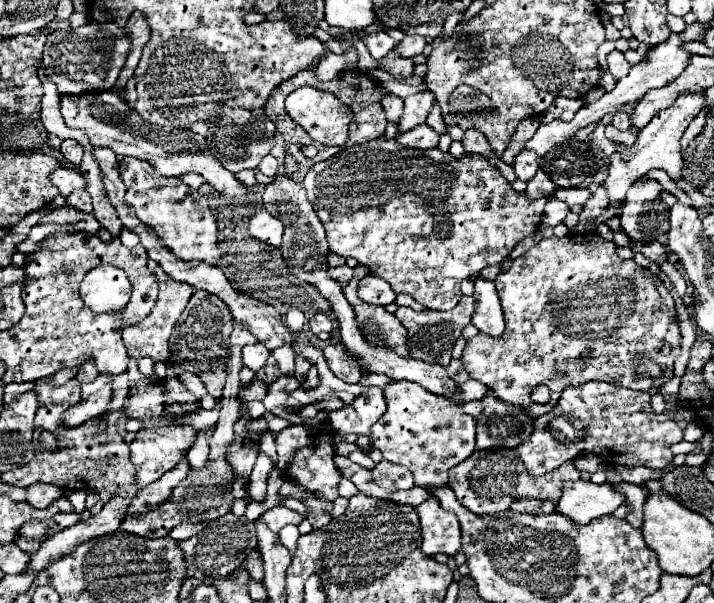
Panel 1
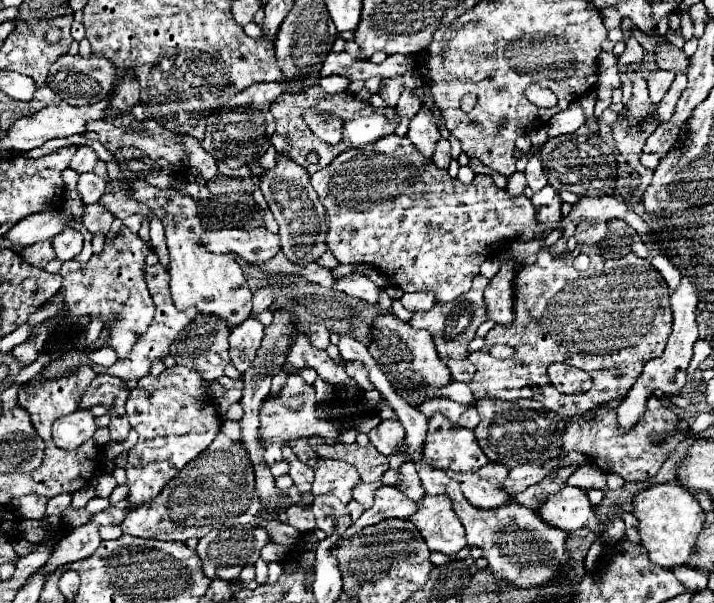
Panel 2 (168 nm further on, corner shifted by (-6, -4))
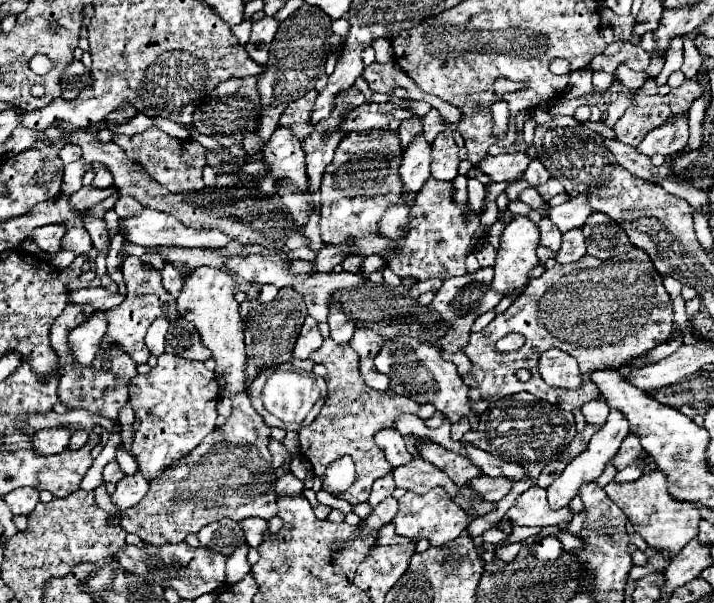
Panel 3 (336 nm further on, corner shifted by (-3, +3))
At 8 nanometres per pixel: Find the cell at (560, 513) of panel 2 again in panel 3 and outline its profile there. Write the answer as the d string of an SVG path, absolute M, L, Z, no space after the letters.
M533 485L507 511L507 519L511 523L515 523L515 525L545 527L545 525L561 525L565 521L571 521L573 519L573 511L571 511L571 507L551 509L551 505L547 503L545 489Z

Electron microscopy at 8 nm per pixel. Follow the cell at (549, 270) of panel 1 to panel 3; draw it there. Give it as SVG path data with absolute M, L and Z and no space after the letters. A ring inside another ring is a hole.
M633 249L633 251L625 253L623 257L613 257L607 261L595 259L587 254L575 263L557 263L551 271L543 271L541 277L529 279L525 291L511 303L511 307L505 313L497 315L483 331L471 333L465 353L471 359L473 367L463 377L463 383L469 389L477 387L481 391L483 399L487 399L487 401L499 401L505 395L529 391L537 397L543 397L545 401L551 401L553 405L559 405L565 411L573 411L573 409L581 409L587 401L601 397L601 391L589 379L589 373L593 373L595 369L619 369L627 359L639 357L641 353L647 353L655 345L667 341L671 337L671 331L673 331L671 297L665 291L663 279L657 273L651 257L643 249ZM509 333L521 333L525 337L525 345L513 353L497 353L493 343ZM547 349L561 349L579 361L579 367L583 373L583 385L579 391L571 391L571 395L567 391L543 391L545 383L539 375L537 359ZM521 367L525 367L533 373L529 383L517 383L515 371Z

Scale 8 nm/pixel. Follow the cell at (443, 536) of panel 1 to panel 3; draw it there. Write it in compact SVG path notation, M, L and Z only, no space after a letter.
M435 487L431 489L429 493L425 495L417 495L417 493L411 493L407 491L405 497L399 499L399 513L395 515L393 519L395 523L395 531L403 537L409 537L409 539L429 539L431 545L445 545L449 541L453 541L455 537L459 537L467 523L469 523L469 517L467 513L447 495L447 491L443 487Z

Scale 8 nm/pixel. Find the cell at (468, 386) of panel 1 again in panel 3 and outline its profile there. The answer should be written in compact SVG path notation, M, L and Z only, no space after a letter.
M325 339L323 345L315 353L311 353L309 359L313 363L321 363L327 367L327 375L325 375L327 399L325 399L317 419L311 425L301 427L301 431L299 431L301 455L311 463L313 471L319 477L323 477L323 469L327 467L327 463L331 459L351 455L357 465L357 479L341 499L349 501L351 505L363 503L369 497L373 481L393 471L387 465L387 459L383 457L383 451L373 445L375 431L383 429L383 427L393 427L393 419L401 413L415 413L421 419L431 419L437 409L433 405L415 403L393 391L377 391L377 389L367 387L357 369L359 357L355 357L355 353L349 345L335 345L335 341Z

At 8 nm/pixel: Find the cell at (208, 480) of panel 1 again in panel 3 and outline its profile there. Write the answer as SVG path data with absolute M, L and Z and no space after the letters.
M219 385L221 395L229 397L233 401L233 413L225 421L223 427L217 427L207 441L199 443L197 449L187 453L183 461L175 461L163 477L157 477L155 481L149 483L149 493L133 507L127 509L123 515L121 527L127 533L139 535L145 543L153 545L163 545L165 541L183 541L189 533L199 533L201 527L207 523L219 521L223 517L231 517L233 521L243 521L249 517L261 517L261 519L271 519L277 513L277 495L275 495L275 475L271 467L271 453L267 449L267 439L269 439L269 427L265 421L255 413L251 407L249 395L243 393L229 393L223 385Z

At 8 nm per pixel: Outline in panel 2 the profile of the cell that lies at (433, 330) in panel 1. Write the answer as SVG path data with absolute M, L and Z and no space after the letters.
M476 276L474 278L474 286L470 288L470 292L466 292L466 296L460 296L458 300L452 300L450 304L434 304L432 310L428 312L416 312L414 318L410 320L410 326L414 328L424 328L430 332L434 344L436 344L436 350L438 350L438 356L446 362L446 360L462 360L466 358L470 352L468 352L468 344L470 340L476 336L476 330L482 322L488 320L486 316L486 304L484 304L484 288L488 284L488 278L484 276Z

